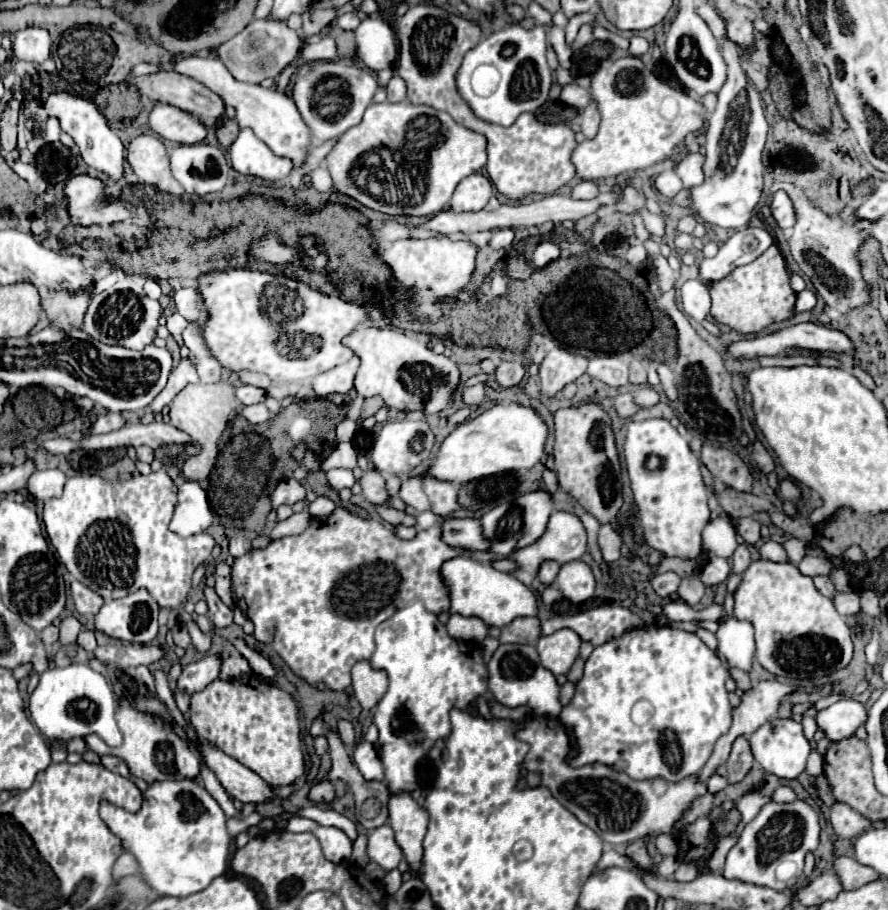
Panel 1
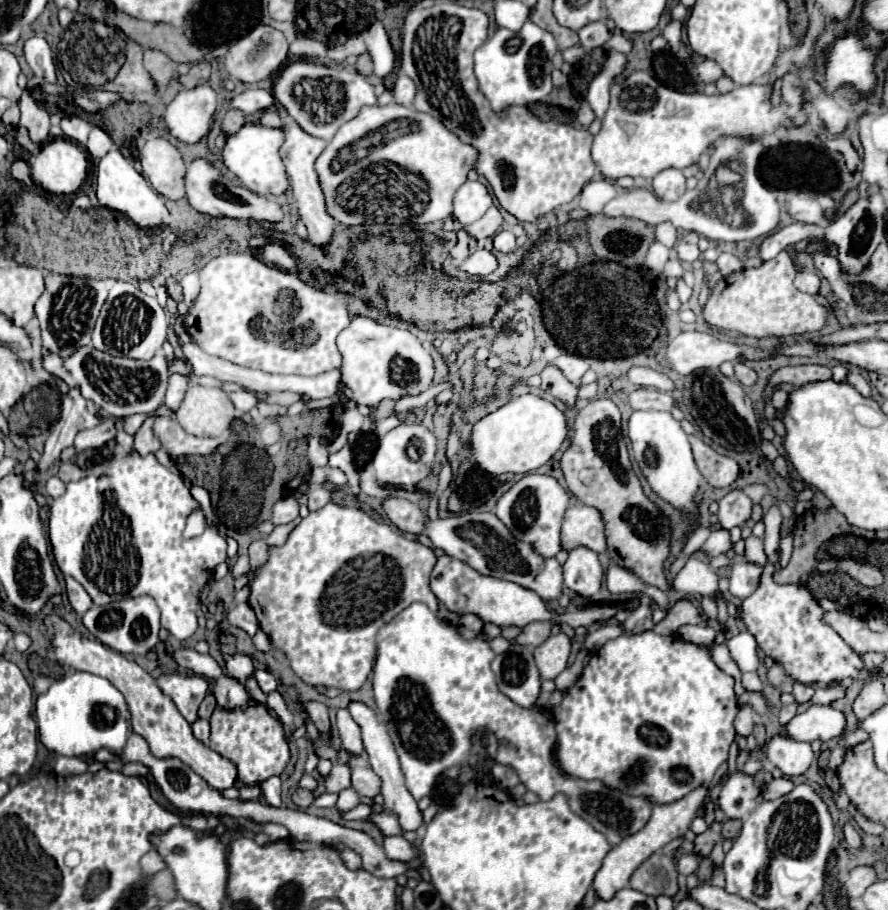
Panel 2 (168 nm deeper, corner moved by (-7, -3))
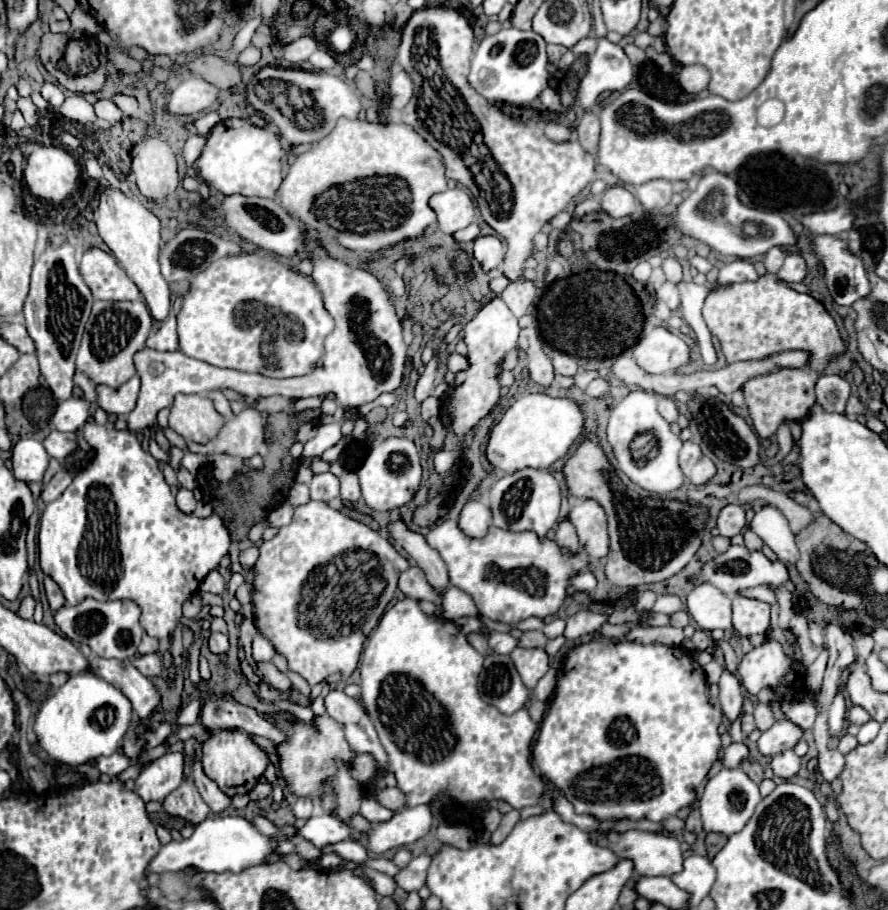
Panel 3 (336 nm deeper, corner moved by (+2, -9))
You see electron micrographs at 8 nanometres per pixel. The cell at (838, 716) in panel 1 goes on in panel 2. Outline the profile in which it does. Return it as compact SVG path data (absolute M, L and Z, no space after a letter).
M810 706L802 714L794 716L784 732L802 742L832 740L842 736L846 726L844 712L832 706Z

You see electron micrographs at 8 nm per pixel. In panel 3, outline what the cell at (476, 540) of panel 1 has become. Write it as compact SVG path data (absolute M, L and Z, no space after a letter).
M445 520L429 530L427 542L445 560L451 586L467 592L485 618L511 626L531 616L543 620L557 614L567 600L569 580L591 566L591 560L583 548L569 554L563 552L555 540L537 538L537 534L529 530L511 532L491 526L485 538L475 540L467 538L455 520Z

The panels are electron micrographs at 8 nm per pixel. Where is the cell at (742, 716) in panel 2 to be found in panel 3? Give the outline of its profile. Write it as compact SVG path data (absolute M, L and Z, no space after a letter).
M723 670L721 678L719 678L719 688L721 688L721 694L719 694L721 710L723 710L723 714L727 716L727 720L733 722L733 720L739 716L741 706L743 706L741 682L739 682L739 678L737 678L733 672Z

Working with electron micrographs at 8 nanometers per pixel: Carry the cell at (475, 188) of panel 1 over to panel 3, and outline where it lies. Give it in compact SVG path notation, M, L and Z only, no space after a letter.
M461 188L433 194L429 206L435 210L439 230L443 234L455 234L457 230L467 228L475 220L473 202Z

